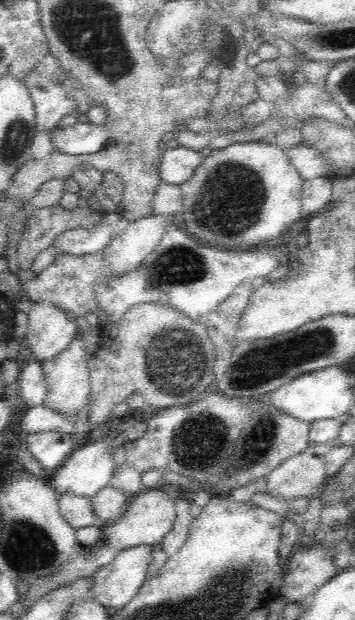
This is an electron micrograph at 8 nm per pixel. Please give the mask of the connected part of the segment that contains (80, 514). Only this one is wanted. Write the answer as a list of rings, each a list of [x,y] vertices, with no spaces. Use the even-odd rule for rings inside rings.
[[[65,492],[65,494],[59,495],[58,509],[65,522],[74,529],[99,523],[93,512],[90,497]]]

